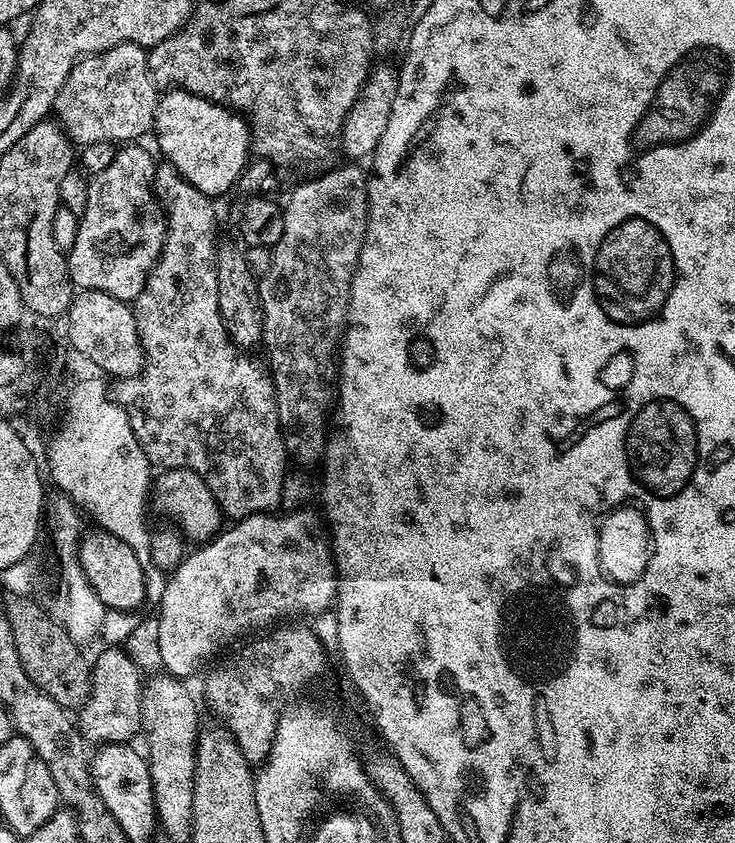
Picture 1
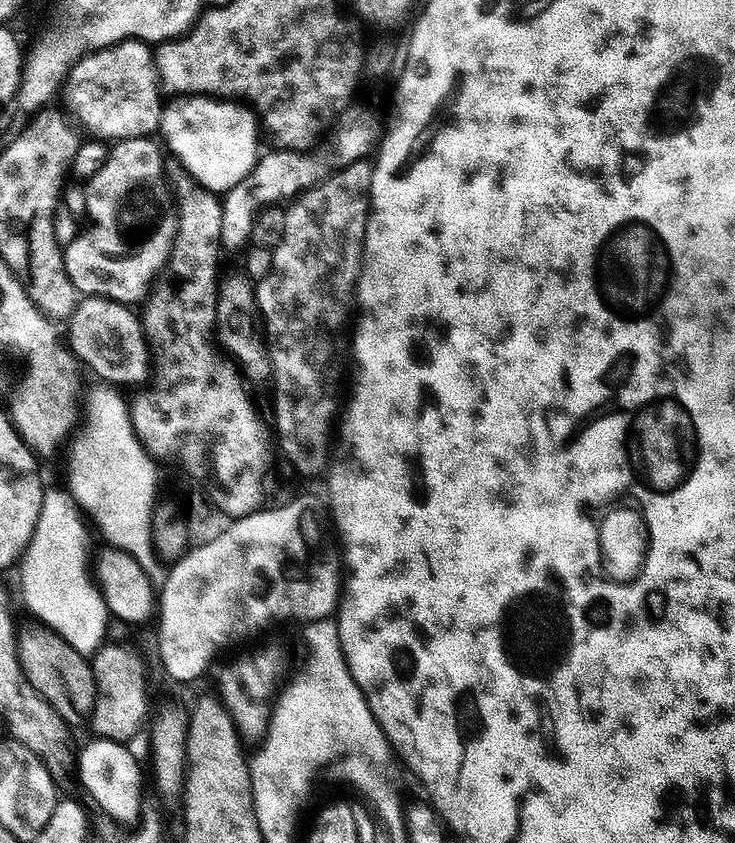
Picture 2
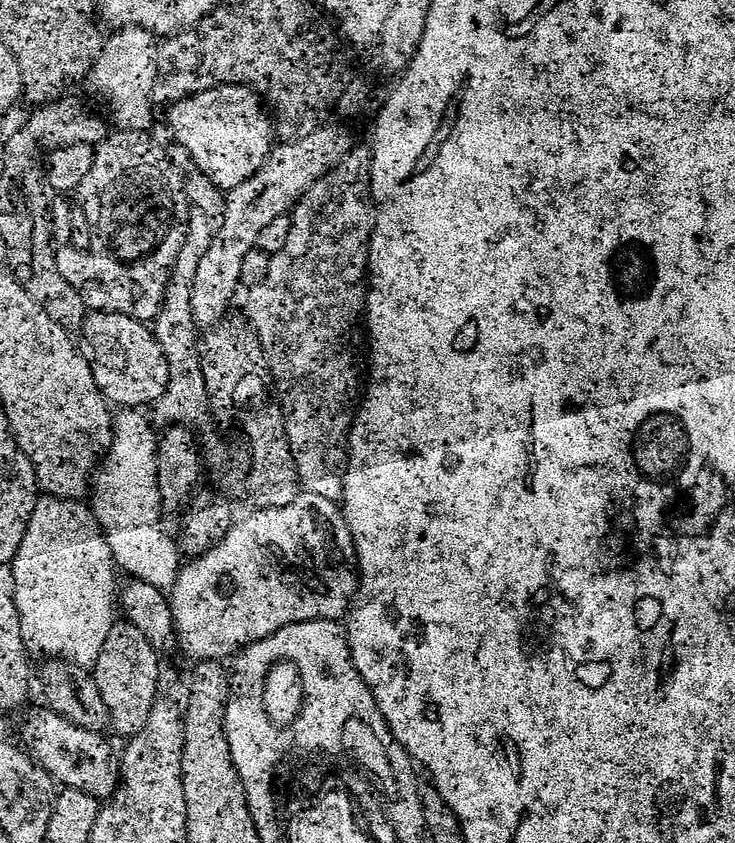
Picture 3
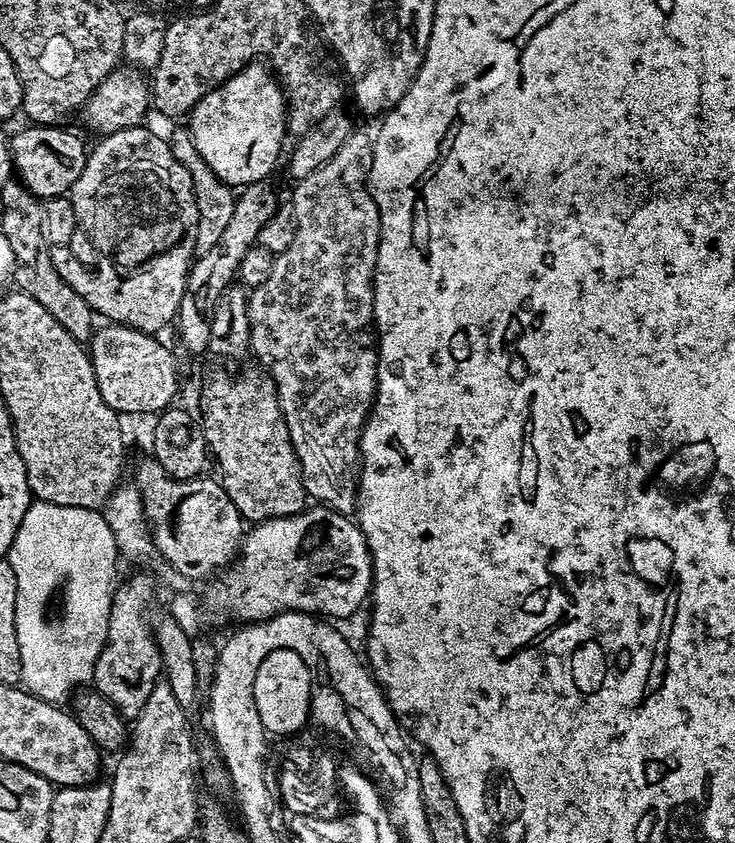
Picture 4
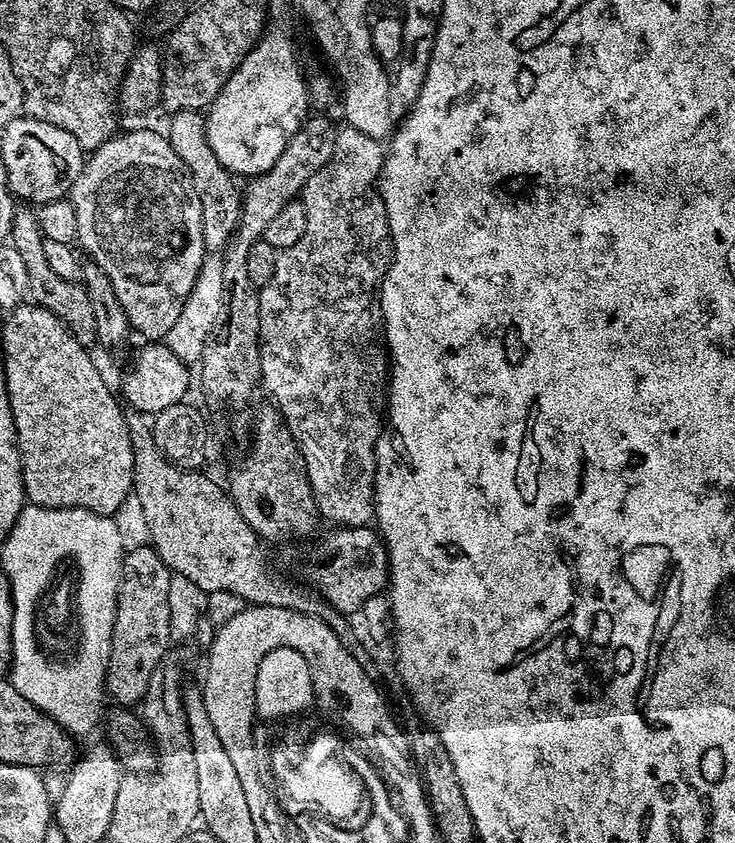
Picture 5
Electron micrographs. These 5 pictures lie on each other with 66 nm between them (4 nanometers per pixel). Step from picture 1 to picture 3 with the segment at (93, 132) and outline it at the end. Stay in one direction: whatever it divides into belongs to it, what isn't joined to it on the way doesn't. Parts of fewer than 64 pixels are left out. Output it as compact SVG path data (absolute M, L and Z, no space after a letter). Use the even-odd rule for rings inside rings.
M138 26L115 29L112 37L105 39L92 67L88 69L86 83L88 88L104 100L108 107L107 115L117 129L130 132L143 132L151 129L152 91L156 85L156 45L157 37L150 30Z

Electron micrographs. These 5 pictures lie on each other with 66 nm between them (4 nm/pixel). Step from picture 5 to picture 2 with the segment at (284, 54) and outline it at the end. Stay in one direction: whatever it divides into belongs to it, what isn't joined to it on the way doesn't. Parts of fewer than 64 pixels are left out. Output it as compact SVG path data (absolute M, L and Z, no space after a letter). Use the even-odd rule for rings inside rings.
M177 95L163 105L160 113L159 135L168 143L167 151L178 157L187 175L207 188L223 194L238 186L262 155L260 136L262 125L247 103L232 98Z

